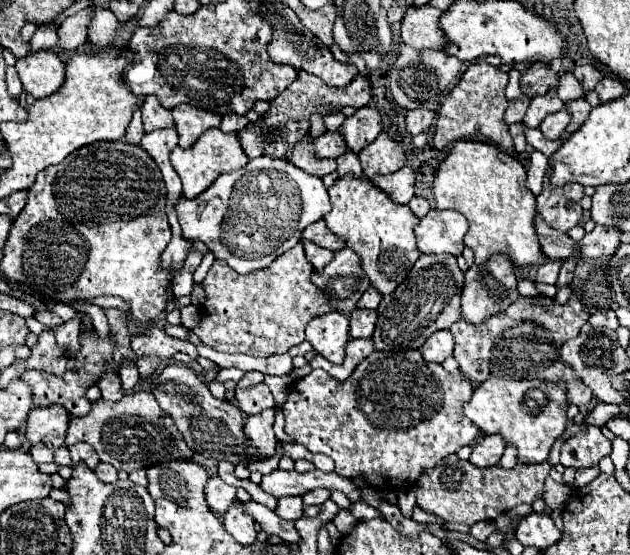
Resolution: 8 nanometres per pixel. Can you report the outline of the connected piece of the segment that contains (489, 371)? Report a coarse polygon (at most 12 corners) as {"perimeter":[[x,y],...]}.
{"perimeter":[[519,296],[483,326],[457,320],[453,356],[473,382],[567,382],[591,390],[559,358],[589,320],[565,304]]}

